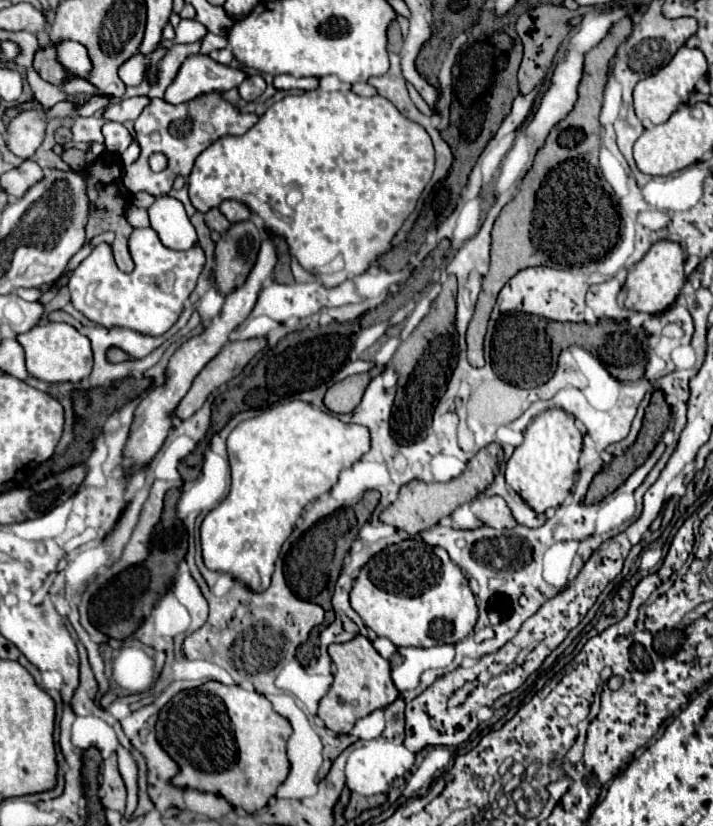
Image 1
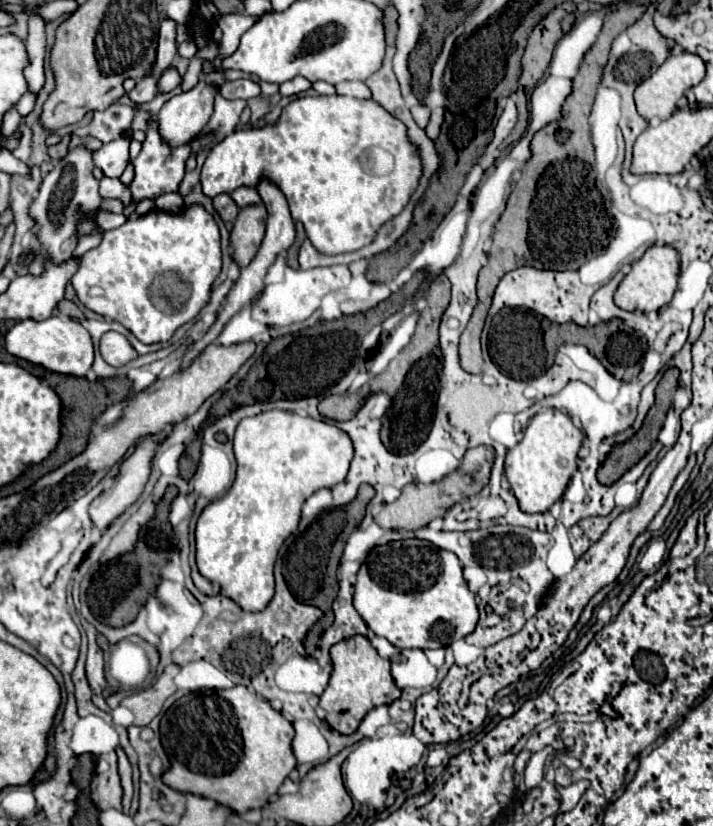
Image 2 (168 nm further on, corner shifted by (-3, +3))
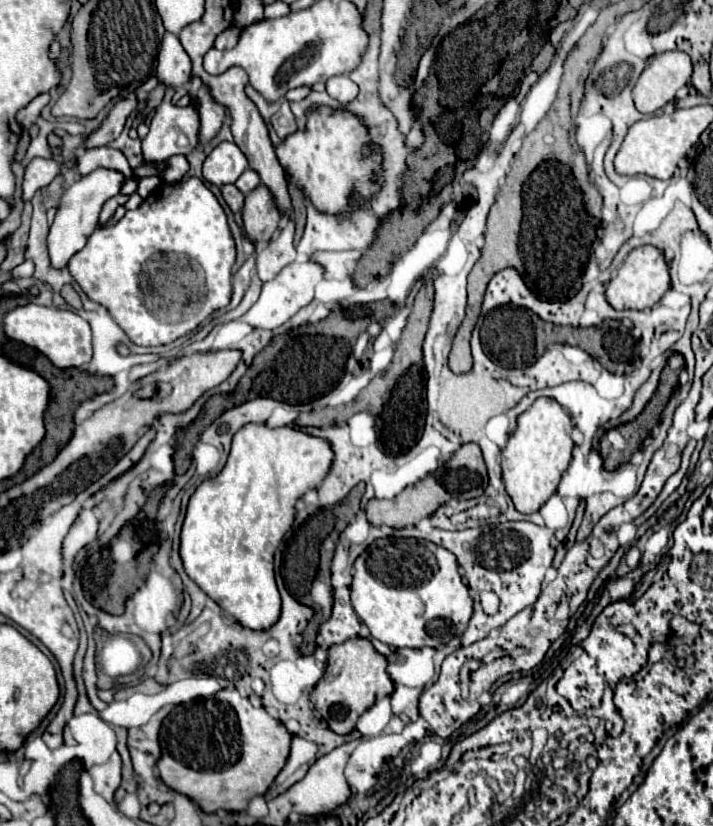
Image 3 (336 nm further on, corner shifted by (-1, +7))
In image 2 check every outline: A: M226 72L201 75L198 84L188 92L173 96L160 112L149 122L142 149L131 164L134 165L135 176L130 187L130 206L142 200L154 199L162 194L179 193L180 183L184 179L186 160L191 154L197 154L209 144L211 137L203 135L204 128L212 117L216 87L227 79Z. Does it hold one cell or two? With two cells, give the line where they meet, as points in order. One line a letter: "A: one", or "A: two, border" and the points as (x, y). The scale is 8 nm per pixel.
A: two, border (154, 118), (156, 132), (171, 147), (177, 148), (180, 145), (189, 144), (201, 134)

